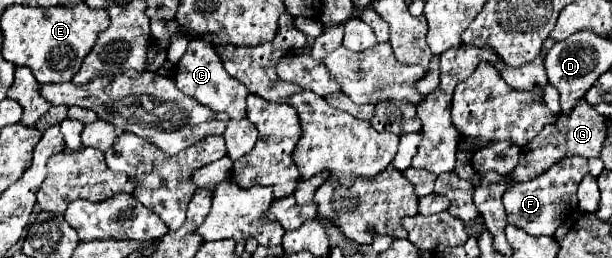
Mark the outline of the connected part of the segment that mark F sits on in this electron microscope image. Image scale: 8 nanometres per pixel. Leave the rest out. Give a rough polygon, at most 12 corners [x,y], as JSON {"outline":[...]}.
{"outline":[[584,157],[558,161],[546,175],[508,187],[508,223],[554,235],[578,211]]}

